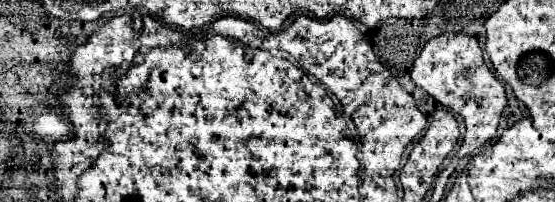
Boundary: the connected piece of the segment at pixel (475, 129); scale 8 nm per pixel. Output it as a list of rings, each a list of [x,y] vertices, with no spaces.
[[[447,31],[427,41],[427,45],[423,47],[421,55],[417,57],[411,69],[411,79],[417,87],[427,91],[431,97],[435,97],[441,105],[453,109],[455,113],[463,117],[467,133],[457,153],[459,159],[477,151],[489,139],[495,137],[501,113],[507,105],[507,97],[505,97],[505,89],[501,81],[485,65],[483,51],[475,37],[465,35],[465,33]]]

